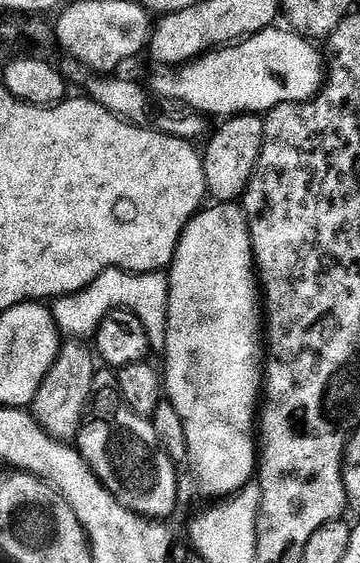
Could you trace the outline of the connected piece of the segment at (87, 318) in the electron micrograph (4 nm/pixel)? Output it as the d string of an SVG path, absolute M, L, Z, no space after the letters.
M115 268L105 270L92 285L86 286L80 292L57 299L52 309L61 333L74 340L93 339L113 310L128 310L146 325L151 343L162 344L166 340L169 299L170 279L165 273L132 274L128 270Z

